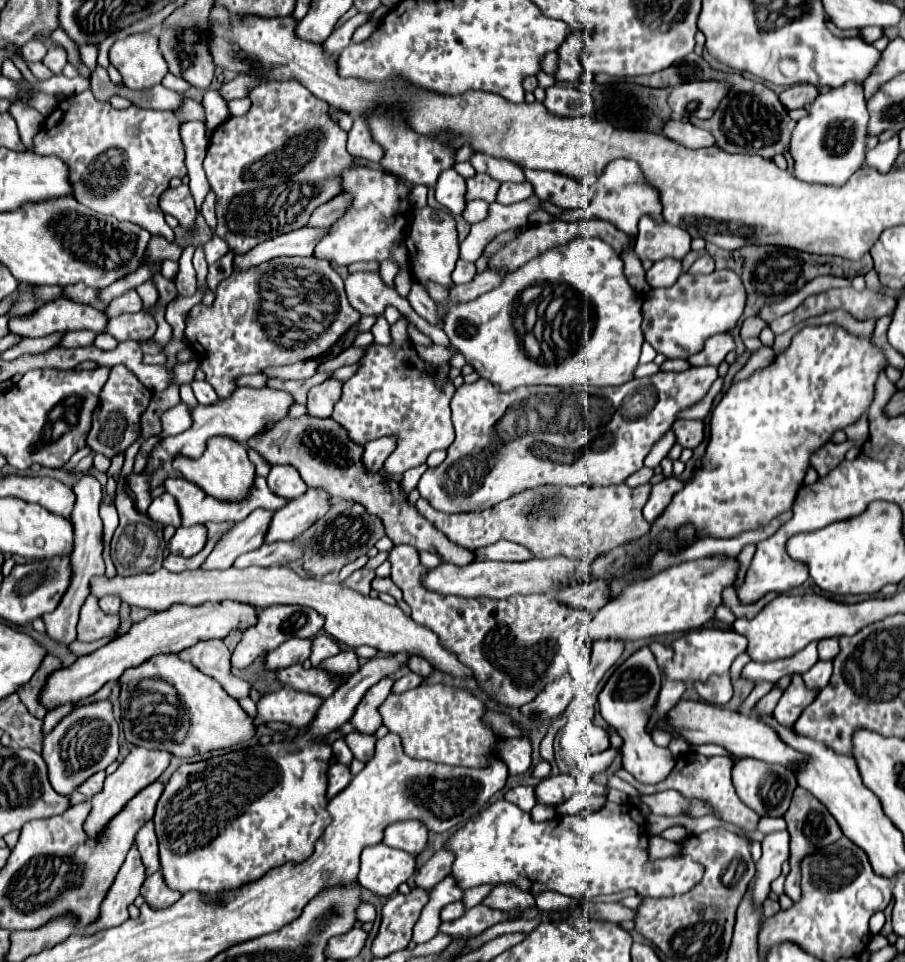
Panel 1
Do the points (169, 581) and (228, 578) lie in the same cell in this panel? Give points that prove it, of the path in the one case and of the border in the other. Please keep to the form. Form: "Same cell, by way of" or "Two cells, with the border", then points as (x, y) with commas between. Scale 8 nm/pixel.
Same cell, by way of (198, 580)

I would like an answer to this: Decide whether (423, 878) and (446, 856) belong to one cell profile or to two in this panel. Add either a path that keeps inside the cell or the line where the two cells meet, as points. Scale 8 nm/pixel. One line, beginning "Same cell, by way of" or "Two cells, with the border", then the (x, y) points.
Same cell, by way of (424, 879), (433, 870)

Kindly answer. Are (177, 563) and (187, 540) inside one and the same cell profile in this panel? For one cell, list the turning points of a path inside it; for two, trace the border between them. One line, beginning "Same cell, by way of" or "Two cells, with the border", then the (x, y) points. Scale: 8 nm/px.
Two cells, with the border (167, 552), (189, 558), (190, 556), (195, 556), (196, 554), (198, 554), (198, 552), (201, 552), (209, 539)

